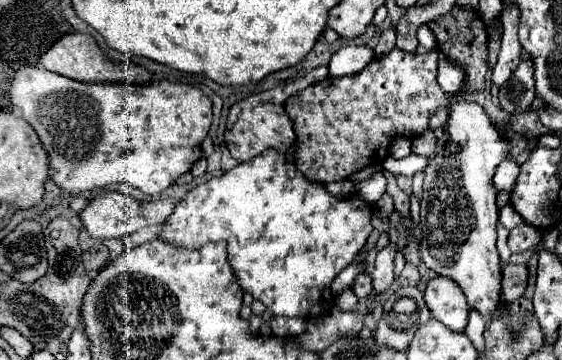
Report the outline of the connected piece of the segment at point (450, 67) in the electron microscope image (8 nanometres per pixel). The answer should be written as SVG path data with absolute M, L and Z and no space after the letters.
M439 53L439 85L443 91L455 95L449 107L449 143L437 153L433 161L425 167L425 185L423 185L423 203L421 203L421 239L419 239L419 253L427 269L435 271L437 275L445 275L453 279L465 293L469 305L477 309L485 317L497 317L499 309L499 289L501 289L501 261L495 249L497 241L497 205L495 195L497 191L491 185L491 177L495 167L507 157L511 143L501 137L499 129L487 119L483 109L477 103L461 103L457 99L459 87L465 79L461 67L455 63L447 63L447 59Z

